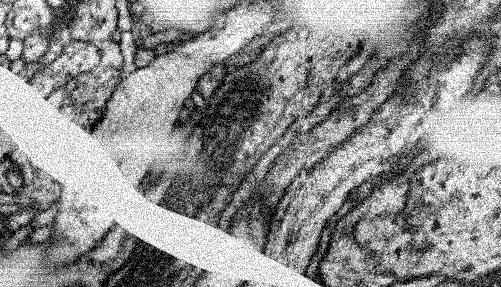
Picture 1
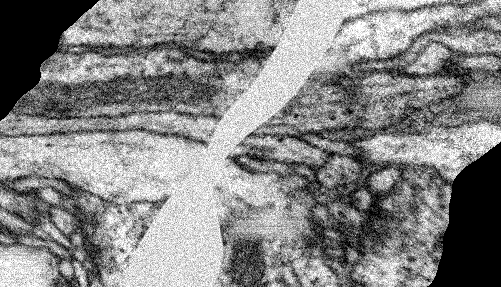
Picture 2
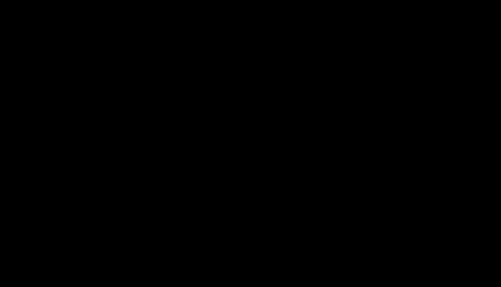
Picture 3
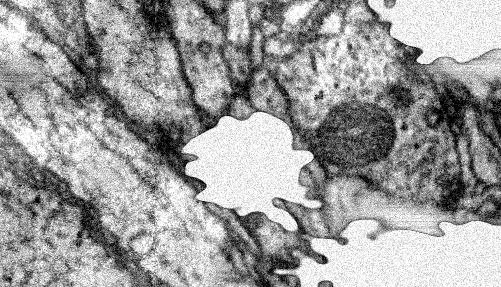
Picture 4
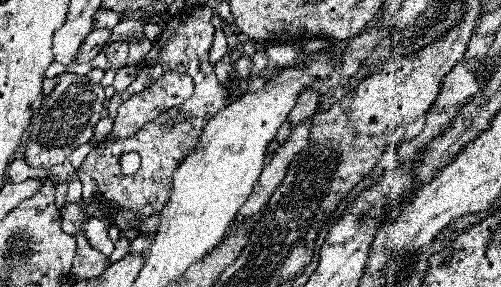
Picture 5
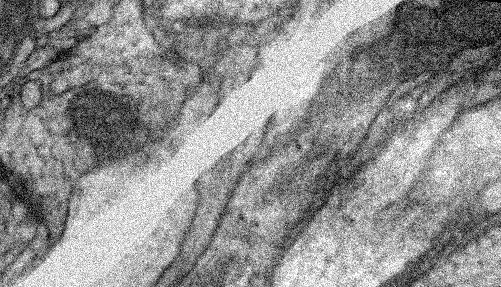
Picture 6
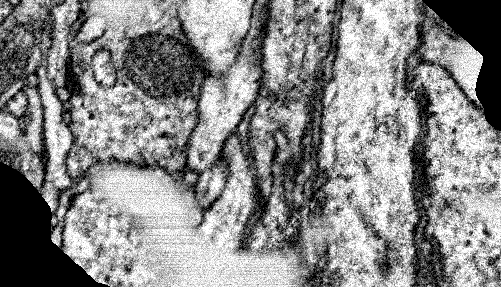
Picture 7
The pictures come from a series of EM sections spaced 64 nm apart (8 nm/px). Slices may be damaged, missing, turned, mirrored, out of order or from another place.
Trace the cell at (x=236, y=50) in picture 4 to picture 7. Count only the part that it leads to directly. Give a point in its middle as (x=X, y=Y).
(x=208, y=185)

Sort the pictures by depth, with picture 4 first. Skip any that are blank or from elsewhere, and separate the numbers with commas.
4, 7, 6, 2, 5, 1

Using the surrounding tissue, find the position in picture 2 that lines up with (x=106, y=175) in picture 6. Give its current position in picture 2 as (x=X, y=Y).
(x=148, y=190)

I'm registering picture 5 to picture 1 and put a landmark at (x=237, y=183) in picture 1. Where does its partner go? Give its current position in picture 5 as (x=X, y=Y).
(x=330, y=217)

